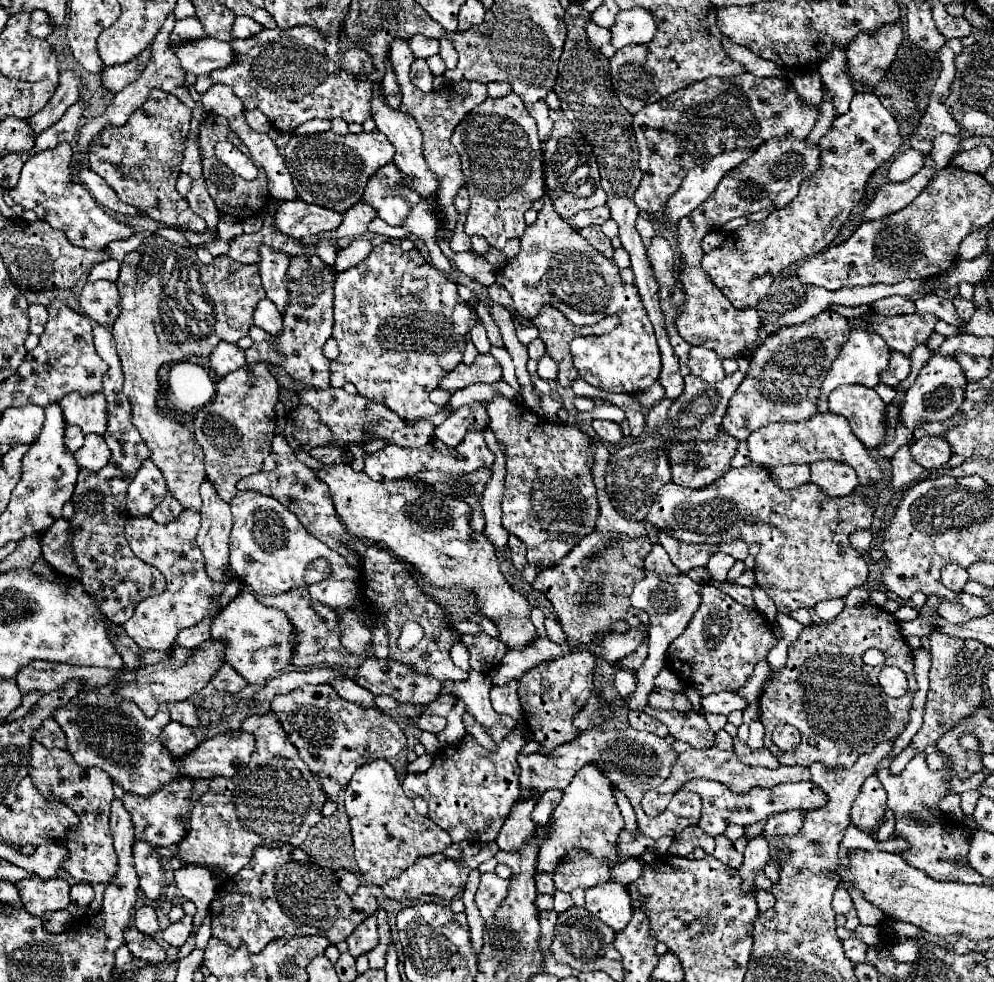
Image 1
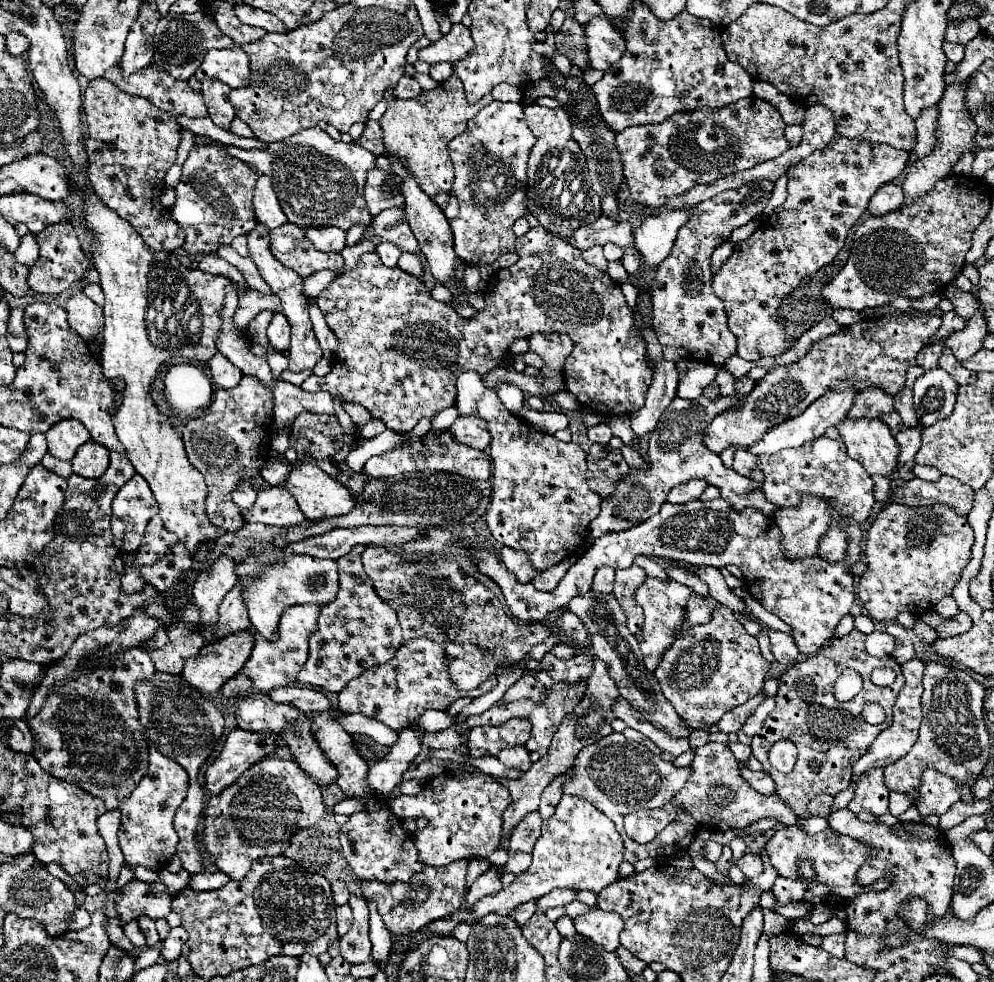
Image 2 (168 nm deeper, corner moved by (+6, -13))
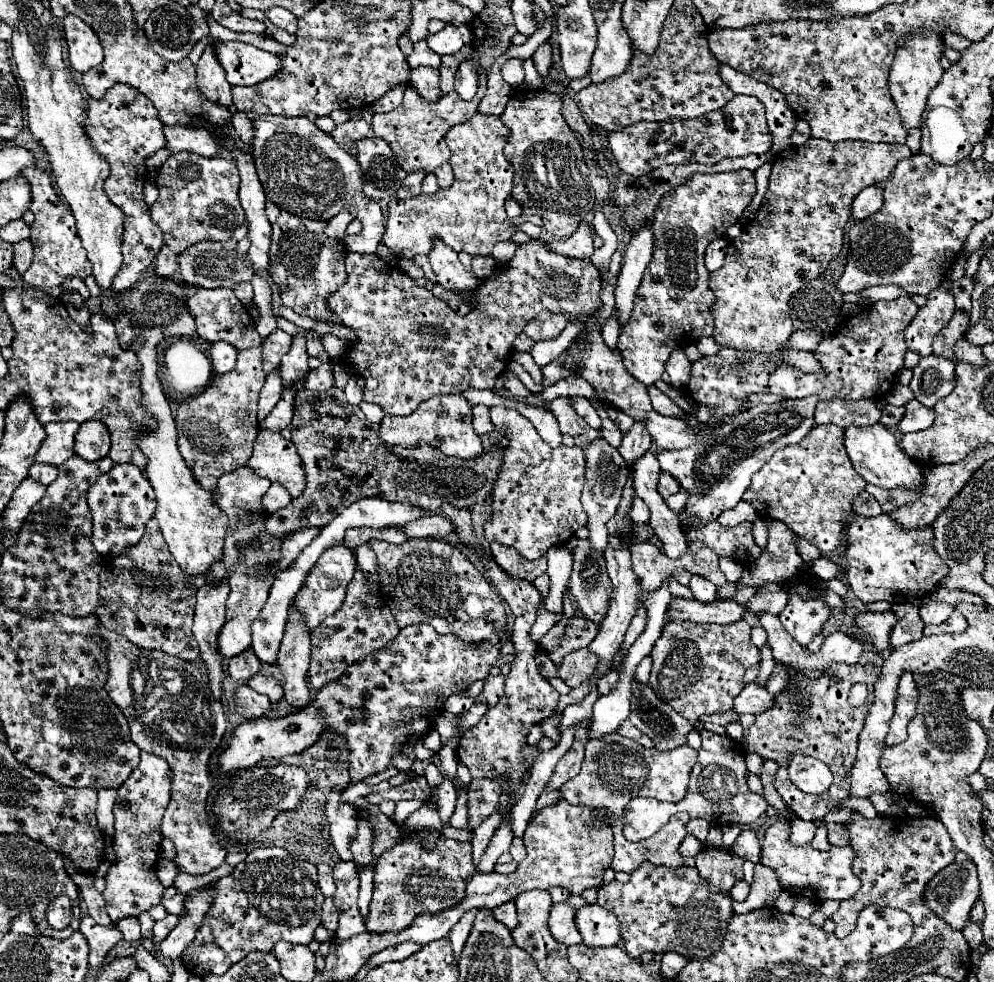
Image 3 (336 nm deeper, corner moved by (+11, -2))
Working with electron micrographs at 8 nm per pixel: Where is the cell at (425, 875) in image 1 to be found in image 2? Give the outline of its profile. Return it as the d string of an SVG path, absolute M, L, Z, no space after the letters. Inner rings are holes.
M458 860L442 868L424 866L410 882L362 882L362 894L378 906L378 912L390 932L418 932L426 924L460 910L466 896L466 868L466 860Z

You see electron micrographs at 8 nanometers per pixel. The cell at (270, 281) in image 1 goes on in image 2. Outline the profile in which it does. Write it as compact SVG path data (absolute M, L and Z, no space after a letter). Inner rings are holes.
M274 312L270 324L268 324L268 338L274 348L286 352L290 344L290 324L282 312Z

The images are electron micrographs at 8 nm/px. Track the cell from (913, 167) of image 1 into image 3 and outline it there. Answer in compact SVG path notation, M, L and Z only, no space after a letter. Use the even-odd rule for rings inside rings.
M879 185L867 187L865 191L861 191L853 203L851 203L851 217L855 221L863 221L871 215L875 215L883 205L883 189Z

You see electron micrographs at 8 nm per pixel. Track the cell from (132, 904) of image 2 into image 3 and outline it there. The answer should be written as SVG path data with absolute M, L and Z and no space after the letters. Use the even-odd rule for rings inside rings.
M141 753L141 763L131 773L131 777L119 787L115 801L115 837L113 851L115 863L109 867L105 877L107 887L103 899L111 921L125 919L129 915L141 915L145 909L161 903L163 885L155 875L159 851L161 851L161 819L169 805L171 775L169 765L157 755Z

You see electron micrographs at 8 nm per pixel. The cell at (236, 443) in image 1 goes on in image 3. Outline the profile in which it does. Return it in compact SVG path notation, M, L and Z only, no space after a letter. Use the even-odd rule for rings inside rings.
M261 345L245 349L237 355L237 365L225 373L215 375L203 393L187 397L177 409L177 435L179 451L187 467L193 471L195 481L211 491L223 473L241 467L251 451L259 431L257 399L265 383L261 371Z

